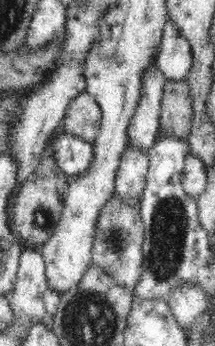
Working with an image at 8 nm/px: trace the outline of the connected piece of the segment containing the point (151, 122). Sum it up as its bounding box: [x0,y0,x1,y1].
[127,63,167,150]

